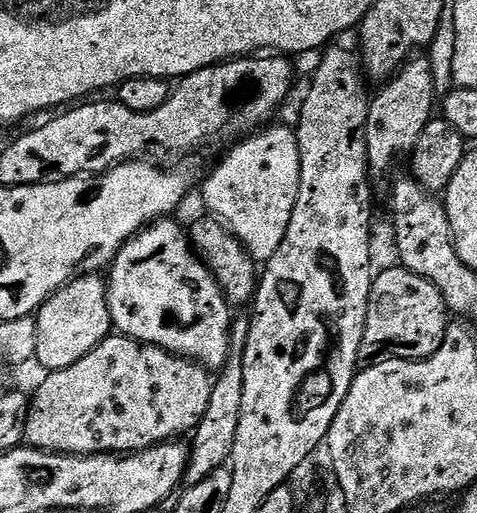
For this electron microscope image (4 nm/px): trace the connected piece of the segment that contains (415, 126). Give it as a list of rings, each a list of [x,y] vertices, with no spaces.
[[[424,54],[417,55],[415,58],[409,59],[408,63],[403,64],[392,77],[383,85],[384,88],[380,93],[371,97],[368,106],[368,121],[366,122],[366,154],[368,155],[368,170],[373,177],[380,176],[383,172],[388,172],[395,162],[396,156],[407,157],[411,153],[412,148],[418,142],[418,134],[422,134],[422,130],[429,122],[434,119],[434,109],[438,104],[438,96],[436,100],[436,76],[432,73],[432,64],[424,57]]]

